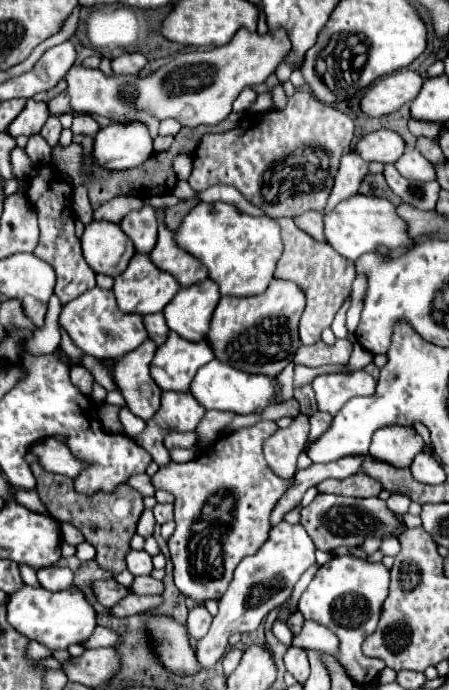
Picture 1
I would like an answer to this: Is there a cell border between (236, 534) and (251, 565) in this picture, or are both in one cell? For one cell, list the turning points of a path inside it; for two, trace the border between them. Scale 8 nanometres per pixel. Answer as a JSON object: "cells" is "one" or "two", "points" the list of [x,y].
{"cells":"two","points":[[218,601],[226,593],[238,564],[246,556],[256,554],[264,545],[264,542],[268,540],[271,526]]}

